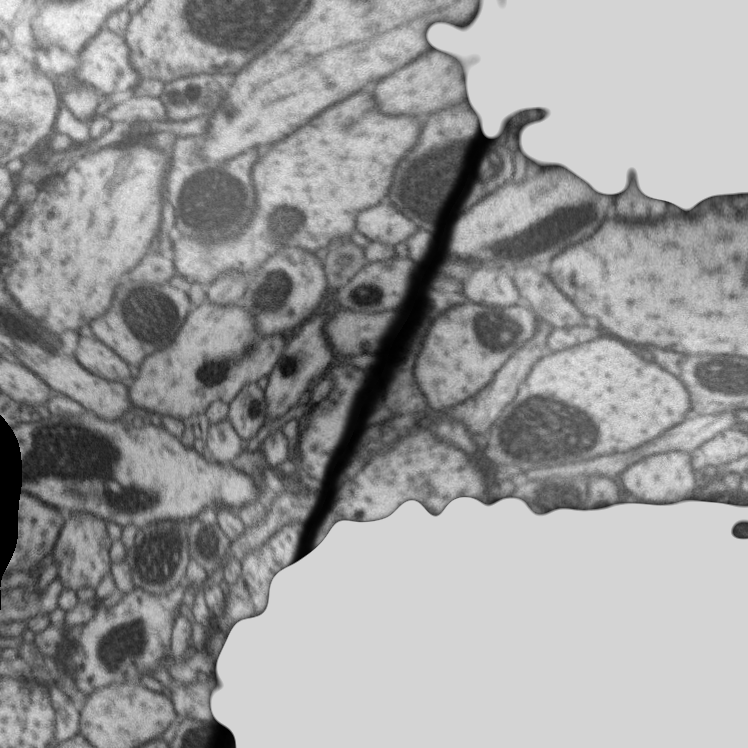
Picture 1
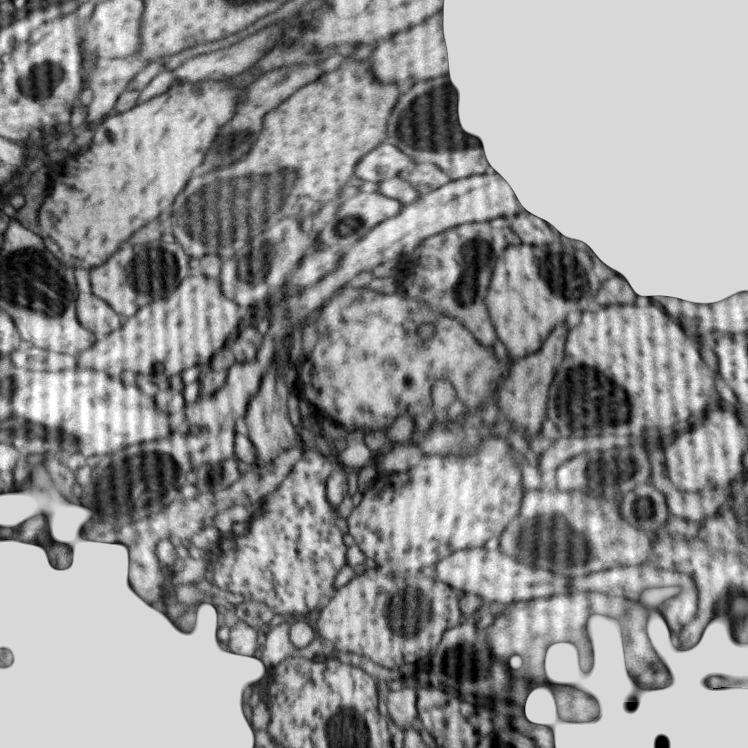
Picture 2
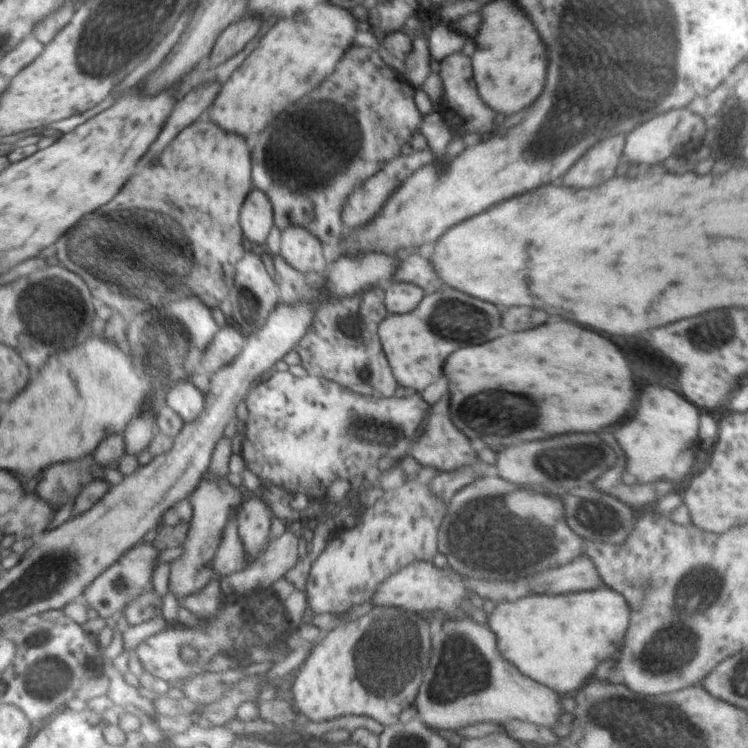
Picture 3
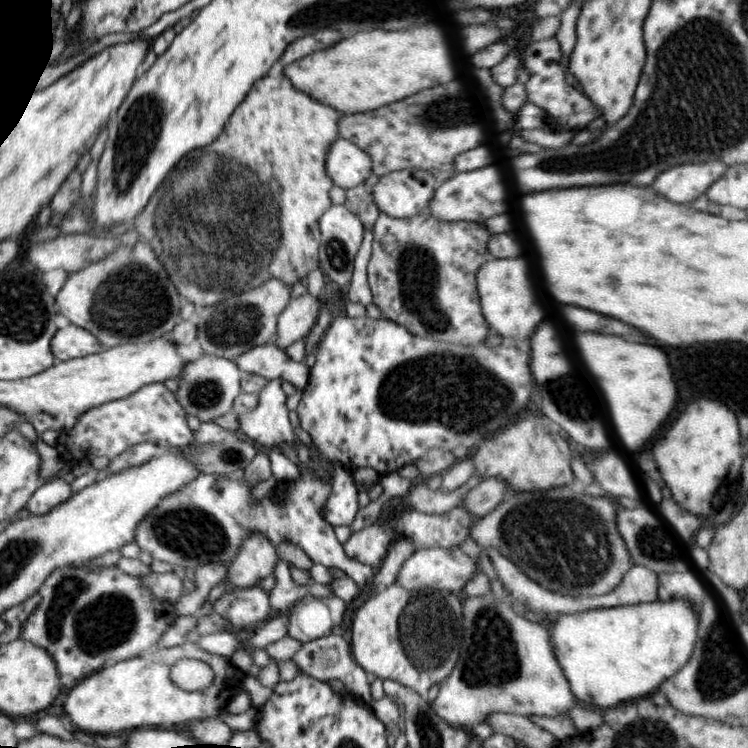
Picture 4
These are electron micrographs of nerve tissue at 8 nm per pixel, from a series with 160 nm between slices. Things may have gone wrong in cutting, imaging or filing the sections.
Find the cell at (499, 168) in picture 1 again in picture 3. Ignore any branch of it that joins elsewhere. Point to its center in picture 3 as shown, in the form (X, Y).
(366, 198)

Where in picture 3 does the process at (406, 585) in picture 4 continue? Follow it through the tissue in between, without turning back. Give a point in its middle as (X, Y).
(415, 587)

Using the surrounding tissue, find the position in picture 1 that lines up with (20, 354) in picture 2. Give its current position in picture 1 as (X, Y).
(49, 404)

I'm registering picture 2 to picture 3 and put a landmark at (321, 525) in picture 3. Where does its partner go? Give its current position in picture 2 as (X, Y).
(376, 483)

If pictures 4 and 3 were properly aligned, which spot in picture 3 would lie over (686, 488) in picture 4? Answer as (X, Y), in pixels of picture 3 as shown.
(646, 448)

